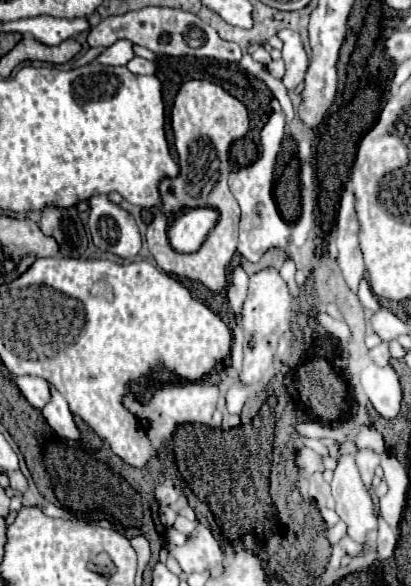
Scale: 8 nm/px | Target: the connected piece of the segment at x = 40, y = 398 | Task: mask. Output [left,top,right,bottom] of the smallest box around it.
[17,377,51,407]

